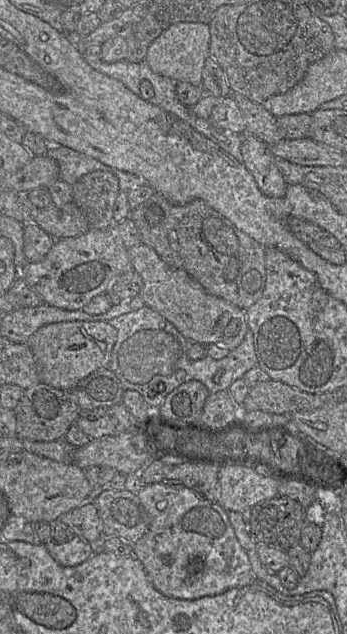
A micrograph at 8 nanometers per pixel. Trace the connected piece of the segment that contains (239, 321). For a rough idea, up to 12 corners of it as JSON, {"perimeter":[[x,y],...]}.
{"perimeter":[[143,243],[128,248],[144,304],[188,341],[235,349],[246,310]]}

